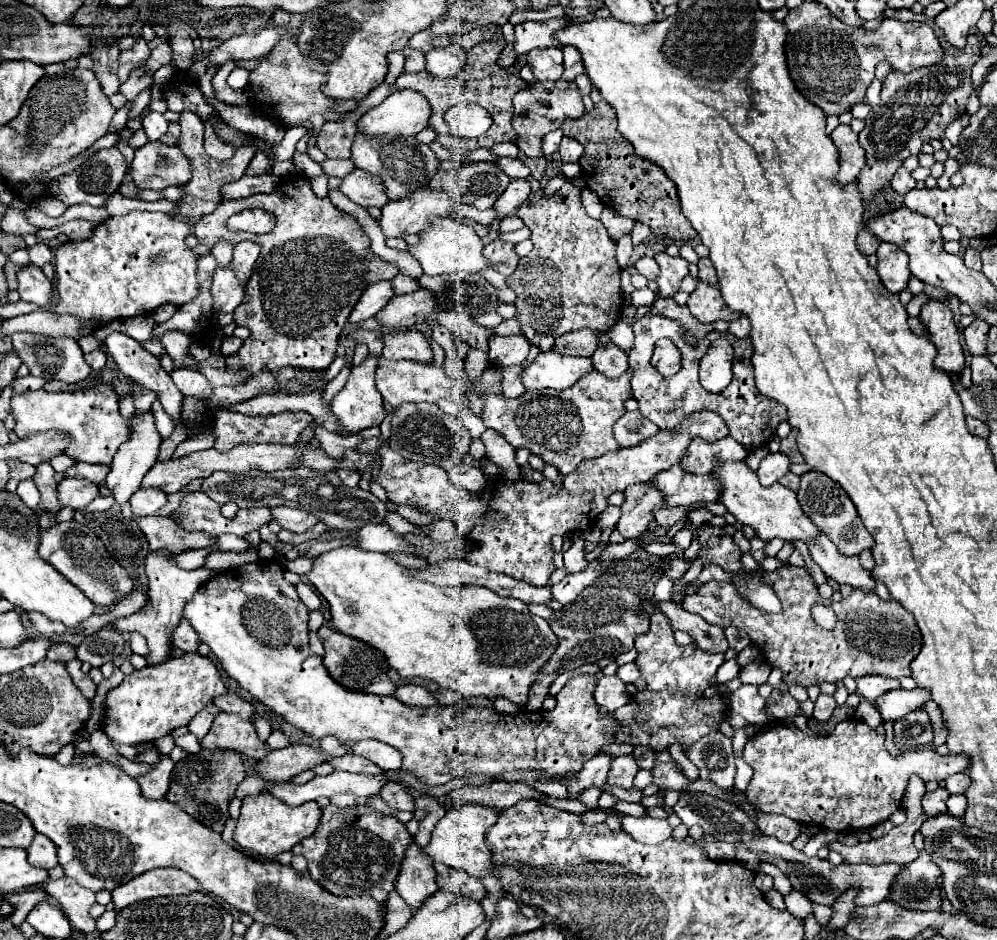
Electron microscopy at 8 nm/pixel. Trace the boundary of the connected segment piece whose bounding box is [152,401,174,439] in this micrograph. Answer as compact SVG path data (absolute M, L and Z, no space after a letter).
M154 401L154 405L152 405L152 415L154 415L154 419L156 419L156 429L158 429L160 437L162 437L162 439L168 439L170 433L174 431L174 423L172 423L170 417L164 413L160 401Z

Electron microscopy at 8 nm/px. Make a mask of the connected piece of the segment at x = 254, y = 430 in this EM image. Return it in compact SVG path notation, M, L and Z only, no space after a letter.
M220 409L216 413L216 421L214 421L214 437L216 437L214 449L216 451L230 451L232 447L242 445L242 443L286 443L286 445L292 445L312 421L314 421L314 417L304 413L304 411L298 411L298 413L284 411L278 415L250 417L250 415Z

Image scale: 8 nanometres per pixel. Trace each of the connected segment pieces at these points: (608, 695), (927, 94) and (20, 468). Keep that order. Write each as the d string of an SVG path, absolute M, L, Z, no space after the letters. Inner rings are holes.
M601 677L594 692L594 699L604 711L616 711L630 701L630 695L626 693L626 685L618 677Z
M886 8L885 17L892 17L898 21L918 21L932 26L944 51L946 61L928 67L916 69L912 73L890 71L882 83L882 103L870 113L866 119L866 127L860 133L860 145L866 151L866 167L860 171L858 191L862 193L864 201L876 197L890 181L896 169L904 163L906 157L918 155L922 143L932 139L944 139L944 129L960 115L966 113L966 99L972 91L970 87L970 69L980 57L980 39L970 35L963 49L952 47L947 42L943 31L932 19L926 19L923 13L912 13L910 9Z
M14 461L14 463L10 465L10 469L12 469L12 475L10 475L10 481L8 481L8 485L6 485L8 491L16 491L16 487L18 487L20 481L34 477L34 467L32 467L32 465Z

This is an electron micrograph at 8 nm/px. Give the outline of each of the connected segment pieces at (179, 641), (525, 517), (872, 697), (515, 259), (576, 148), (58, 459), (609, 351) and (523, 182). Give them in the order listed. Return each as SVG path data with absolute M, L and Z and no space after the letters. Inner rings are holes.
M182 619L180 625L174 629L174 633L170 637L170 643L184 653L196 653L198 637L196 637L196 633L192 633L192 627L186 619Z
M692 413L686 421L682 421L682 429L678 433L672 431L664 431L660 429L654 437L646 439L642 445L630 447L630 449L620 449L614 453L606 453L602 457L596 459L588 459L584 463L580 463L580 467L570 473L570 475L560 475L560 479L554 481L540 481L540 483L530 483L530 481L504 481L504 479L495 479L494 483L488 481L486 486L479 493L470 493L460 485L450 483L448 473L436 465L424 465L424 463L416 463L416 461L408 461L404 457L400 457L392 447L384 445L380 447L380 457L382 457L382 465L380 465L380 473L378 473L378 483L386 489L388 501L398 503L398 505L424 505L428 509L428 513L440 517L440 519L450 519L458 525L458 539L465 541L476 541L478 547L474 551L468 553L468 561L486 567L488 571L494 573L504 573L510 575L514 579L526 581L534 587L544 587L548 583L548 577L552 575L554 561L554 549L552 549L552 537L554 535L564 535L564 533L580 533L588 527L592 527L596 523L596 517L608 507L606 499L616 493L616 491L624 491L626 487L630 487L632 483L644 483L650 481L656 473L680 463L680 459L686 453L688 443L694 437L702 437L706 441L718 441L722 437L728 435L728 427L722 421L722 417L718 417L716 413Z
M866 675L866 677L856 679L856 683L858 683L858 695L864 697L866 701L870 701L870 703L874 703L886 691L900 687L898 679L888 679L888 677L882 677L882 675Z
M500 239L488 243L484 247L484 255L492 261L492 269L496 269L498 273L510 277L516 270L520 261L520 256L514 251L514 243L504 243Z
M564 137L562 143L560 143L560 149L558 149L560 159L562 159L564 163L576 163L576 161L580 159L582 151L584 151L582 145L580 145L578 141L572 141L572 137Z
M60 453L60 455L56 455L56 457L52 457L50 459L50 465L56 469L56 471L66 471L68 467L72 467L76 461L74 459L70 459L68 455L64 455L64 453Z
M614 343L598 347L596 353L592 355L592 363L594 363L594 369L600 371L608 379L620 377L628 369L626 353L620 351Z
M512 179L510 185L506 187L506 191L496 201L494 209L496 209L498 217L502 219L502 217L512 215L525 202L530 192L531 186L526 179Z

